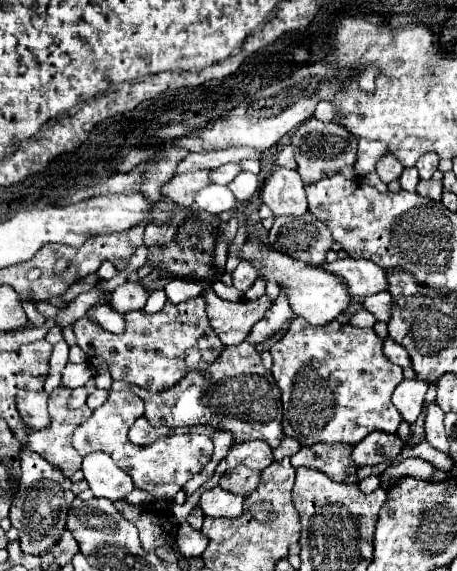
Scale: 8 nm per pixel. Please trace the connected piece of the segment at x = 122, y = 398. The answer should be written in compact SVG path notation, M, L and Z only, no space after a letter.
M110 391L108 401L92 413L90 419L86 419L78 429L74 431L74 449L86 457L88 453L102 451L114 459L114 463L126 471L134 485L148 491L152 497L162 499L174 499L174 495L182 489L182 485L192 479L198 471L204 469L204 465L212 457L212 441L206 435L186 433L186 435L174 435L174 437L162 437L150 447L140 447L130 443L128 429L134 425L134 421L144 415L144 401L134 395L132 391Z

